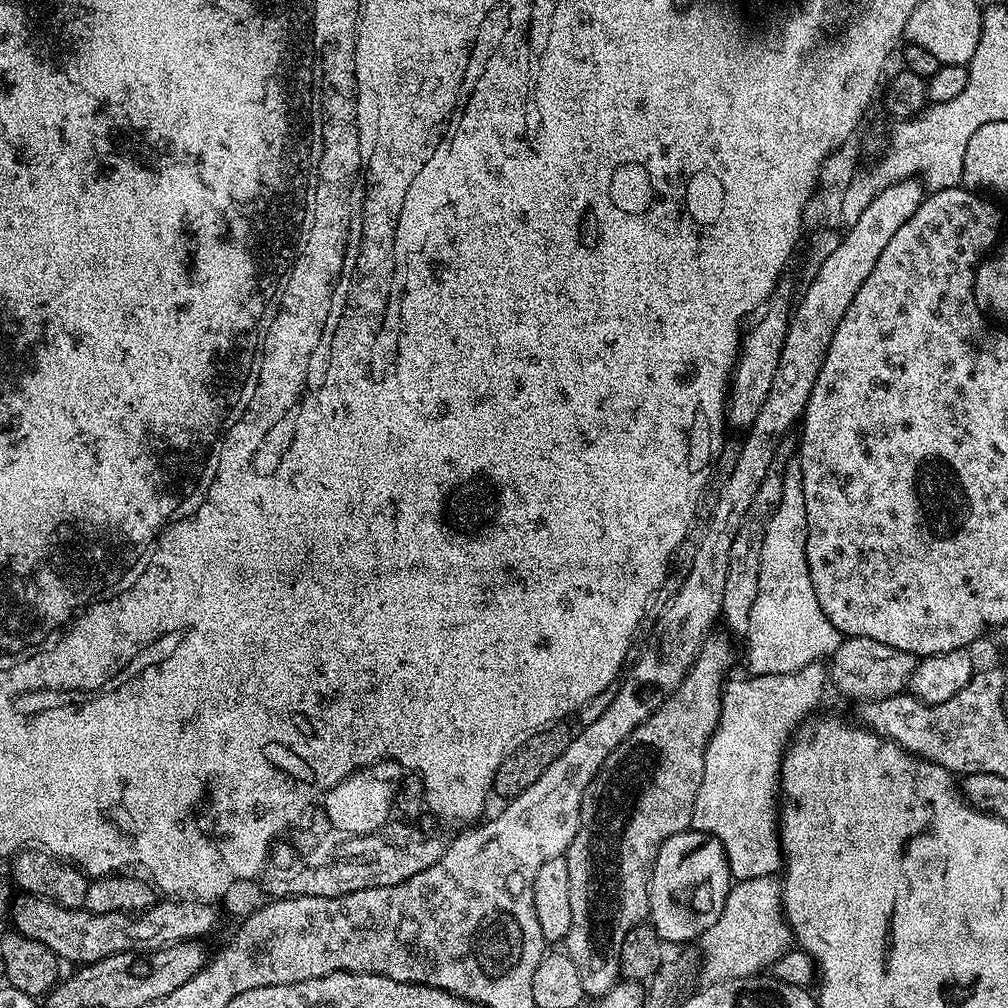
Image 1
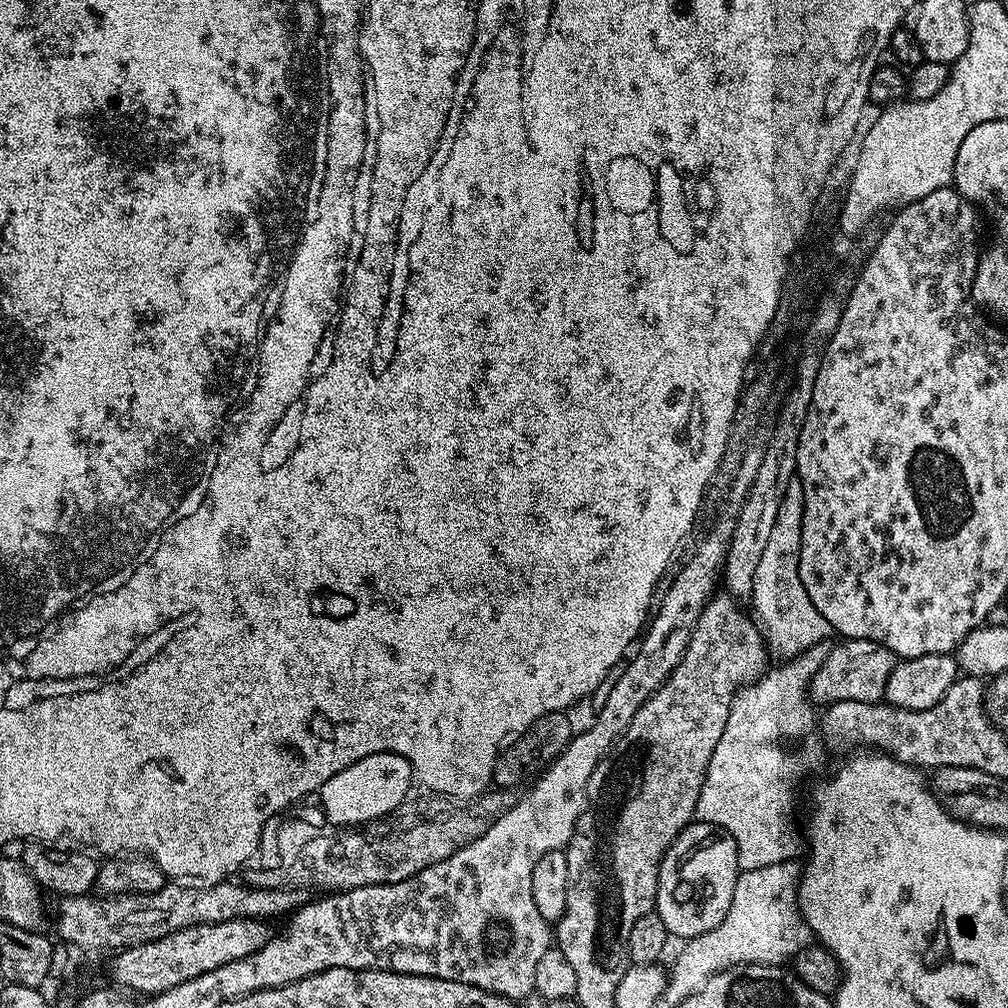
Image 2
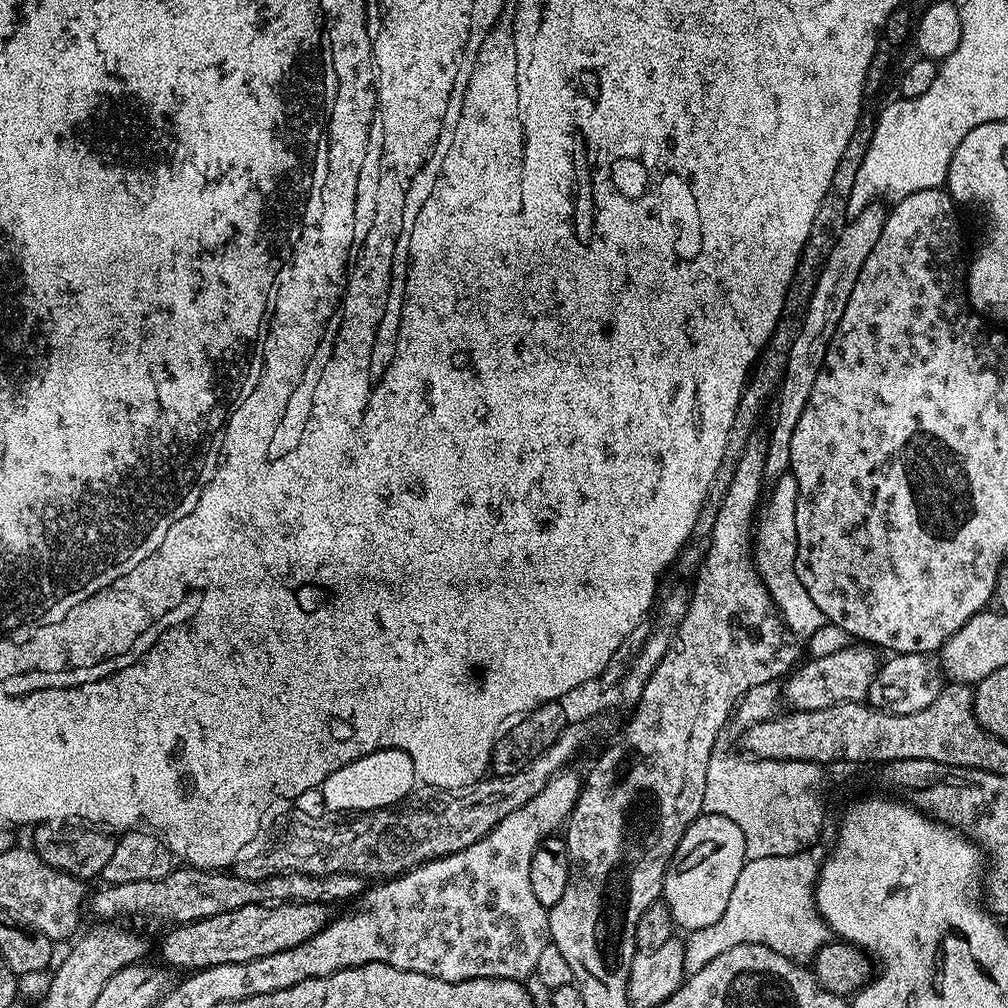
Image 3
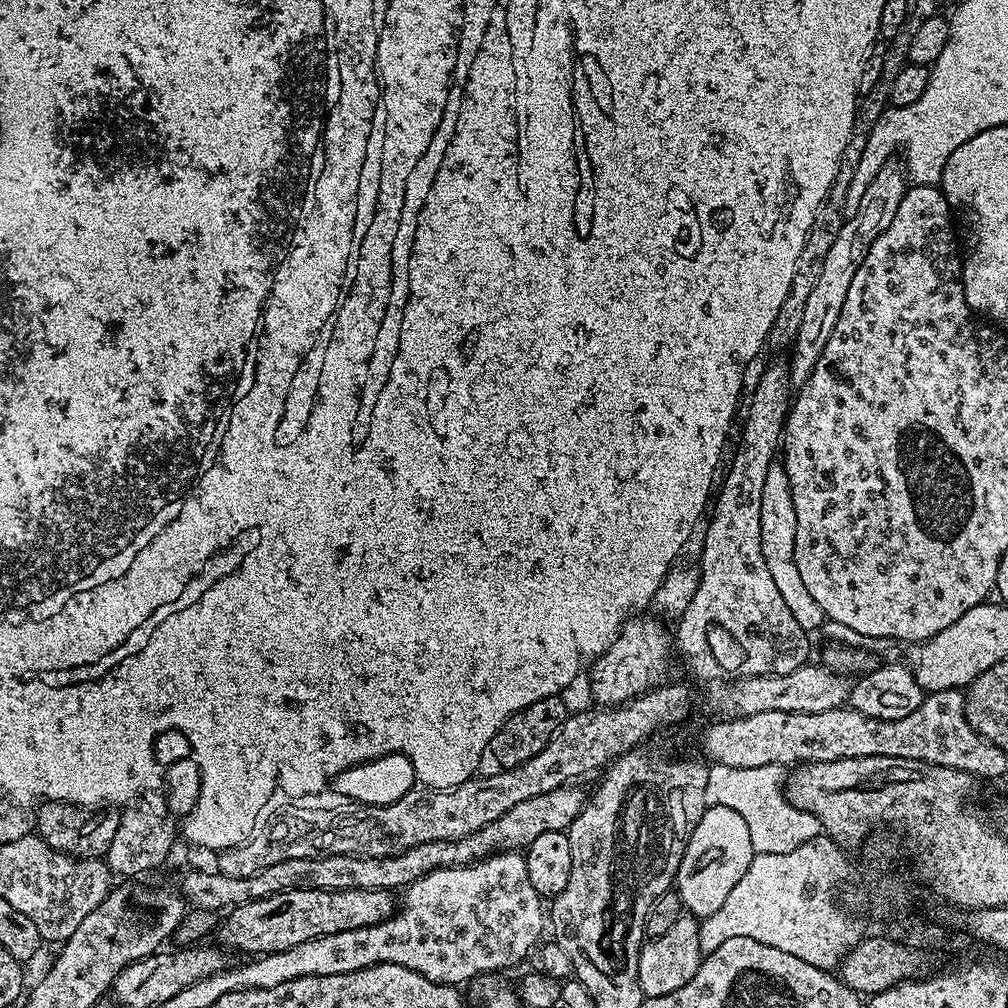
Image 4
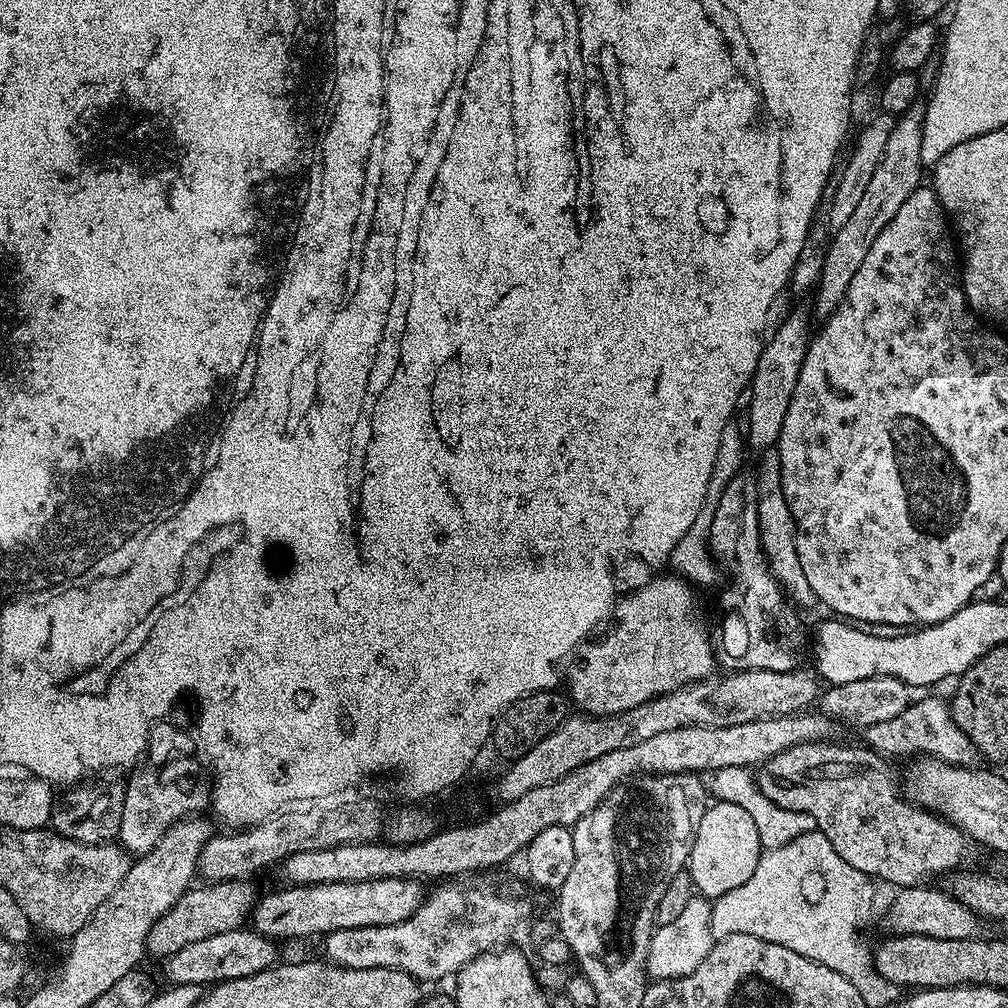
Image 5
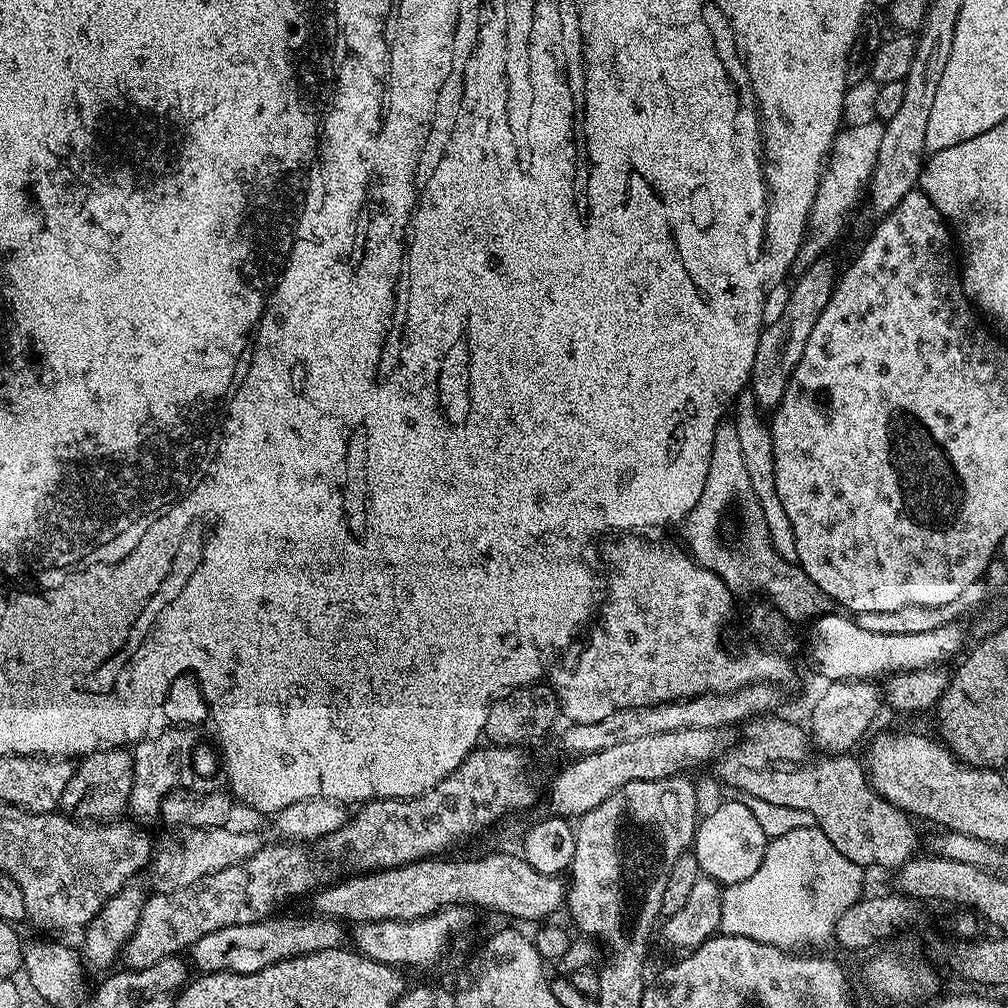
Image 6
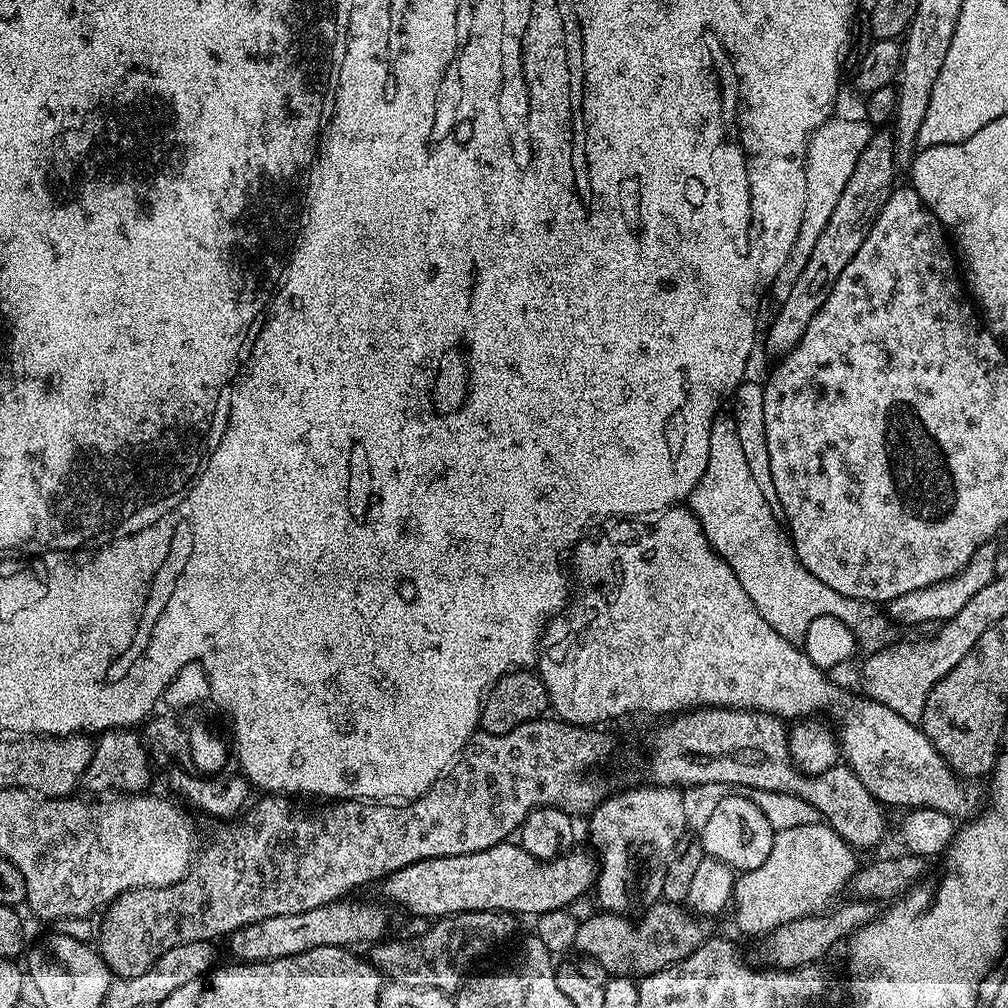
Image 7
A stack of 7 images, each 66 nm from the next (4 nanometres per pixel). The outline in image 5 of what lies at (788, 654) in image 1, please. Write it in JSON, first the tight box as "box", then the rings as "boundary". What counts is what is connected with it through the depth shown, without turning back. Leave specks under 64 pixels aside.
{"box":[754,450,817,609],"boundary":[[[764,450],[759,453],[759,456],[760,465],[754,468],[754,475],[758,486],[760,545],[764,551],[764,557],[768,559],[768,567],[772,569],[772,575],[776,577],[776,581],[780,583],[788,599],[801,609],[808,608],[811,604],[817,603],[817,598],[814,590],[810,590],[810,582],[806,582],[806,574],[802,574],[802,562],[798,562],[794,518],[790,514],[790,506],[786,506],[786,498],[782,494],[780,453],[775,450]]]}

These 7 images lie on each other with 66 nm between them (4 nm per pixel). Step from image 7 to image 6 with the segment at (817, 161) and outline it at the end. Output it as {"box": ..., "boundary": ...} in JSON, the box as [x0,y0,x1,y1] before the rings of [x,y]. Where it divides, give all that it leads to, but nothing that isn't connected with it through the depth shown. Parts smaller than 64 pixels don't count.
{"box":[792,123,882,273],"boundary":[[[871,123],[856,124],[853,128],[845,127],[836,134],[836,140],[832,143],[814,194],[814,202],[808,215],[808,231],[805,232],[804,240],[800,243],[800,249],[792,263],[797,273],[806,271],[814,261],[821,259],[827,253],[824,251],[835,242],[848,214],[856,204],[856,199],[859,196],[861,199],[865,191],[878,158],[878,142],[882,131],[879,123]]]}

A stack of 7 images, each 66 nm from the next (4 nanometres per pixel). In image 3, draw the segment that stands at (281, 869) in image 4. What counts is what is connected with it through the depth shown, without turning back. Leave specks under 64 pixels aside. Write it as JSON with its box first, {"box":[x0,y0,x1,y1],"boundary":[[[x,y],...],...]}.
{"box":[90,866,366,925],"boundary":[[[187,866],[177,867],[168,876],[156,881],[134,881],[125,884],[100,886],[96,893],[91,893],[90,908],[100,922],[116,922],[119,916],[153,916],[156,920],[169,920],[169,925],[189,924],[202,918],[210,918],[214,914],[226,914],[226,910],[238,910],[251,904],[326,904],[335,906],[343,900],[355,901],[364,895],[366,880],[363,876],[355,876],[349,872],[335,872],[325,876],[311,876],[309,872],[279,872],[261,880],[238,878],[228,870],[201,870]]]}

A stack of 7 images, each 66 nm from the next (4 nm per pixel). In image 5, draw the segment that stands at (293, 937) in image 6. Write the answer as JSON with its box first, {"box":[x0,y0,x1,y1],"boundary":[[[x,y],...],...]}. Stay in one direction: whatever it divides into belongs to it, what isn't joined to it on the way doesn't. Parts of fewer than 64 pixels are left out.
{"box":[163,927,277,986],"boundary":[[[251,927],[235,928],[226,934],[210,934],[210,938],[201,938],[199,942],[190,942],[190,946],[182,946],[174,954],[163,961],[164,976],[169,985],[199,984],[211,986],[224,980],[237,980],[265,972],[277,963],[277,941],[261,936]]]}

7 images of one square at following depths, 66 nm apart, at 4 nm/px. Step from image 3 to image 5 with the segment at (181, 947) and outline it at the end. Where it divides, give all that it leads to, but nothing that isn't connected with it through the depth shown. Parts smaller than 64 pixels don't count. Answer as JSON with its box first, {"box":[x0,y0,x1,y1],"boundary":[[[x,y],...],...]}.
{"box":[250,878,426,940],"boundary":[[[378,878],[366,882],[334,882],[333,884],[305,884],[280,886],[269,896],[257,899],[250,917],[250,924],[261,936],[269,940],[300,940],[303,936],[323,938],[329,932],[394,926],[410,918],[424,900],[426,888],[418,880]]]}

